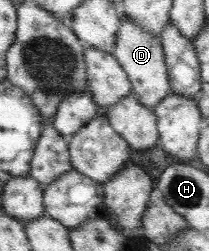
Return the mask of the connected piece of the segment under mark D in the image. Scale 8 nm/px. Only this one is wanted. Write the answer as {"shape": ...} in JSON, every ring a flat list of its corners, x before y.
{"shape":[[128,17,120,20,121,23,114,43,115,51,112,54,126,71,131,82,131,94,138,99,142,106,153,109,171,92,161,40,147,32,145,28,134,24]]}

